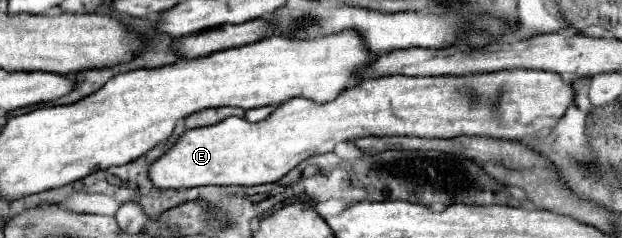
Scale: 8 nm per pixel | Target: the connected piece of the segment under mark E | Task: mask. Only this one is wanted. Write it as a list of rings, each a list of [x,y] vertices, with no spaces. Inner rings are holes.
[[[501,70],[501,72],[485,72],[485,74],[471,74],[471,76],[431,76],[431,78],[411,78],[411,76],[383,76],[383,78],[365,78],[361,84],[347,88],[343,94],[339,94],[333,102],[327,104],[317,104],[309,98],[291,98],[285,104],[277,106],[273,110],[271,116],[267,116],[265,120],[251,124],[243,118],[231,116],[215,126],[205,126],[205,128],[195,128],[195,130],[187,130],[183,132],[183,136],[177,140],[177,144],[173,148],[169,148],[159,160],[153,162],[151,166],[151,180],[155,186],[159,188],[193,188],[193,186],[205,186],[205,184],[219,184],[219,186],[257,186],[257,184],[267,184],[267,182],[275,182],[279,178],[283,178],[289,170],[293,170],[299,162],[303,162],[307,156],[315,156],[315,154],[323,154],[323,152],[331,152],[335,148],[335,144],[343,142],[343,140],[359,140],[365,136],[425,136],[425,138],[453,138],[453,136],[485,136],[485,134],[495,134],[493,138],[505,138],[505,140],[523,140],[527,136],[533,134],[545,134],[551,128],[555,128],[555,124],[563,118],[563,112],[567,112],[567,108],[573,104],[575,100],[575,90],[569,82],[565,82],[559,74],[555,72],[545,72],[545,70]]]

